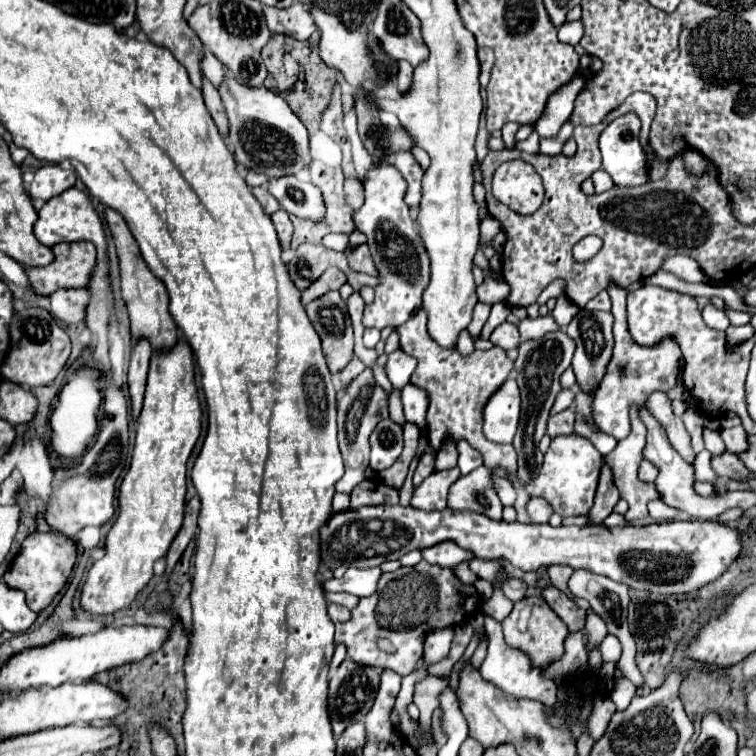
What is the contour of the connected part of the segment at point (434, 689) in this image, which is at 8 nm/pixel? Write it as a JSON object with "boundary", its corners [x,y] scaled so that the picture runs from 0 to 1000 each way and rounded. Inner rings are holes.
{"boundary":[[[566,893],[563,897],[557,898],[554,903],[549,903],[549,919],[546,919],[546,930],[554,935],[557,948],[554,956],[560,959],[560,972],[565,972],[565,967],[570,967],[570,948],[573,940],[578,938],[581,927],[581,917],[594,906],[591,898]]]}

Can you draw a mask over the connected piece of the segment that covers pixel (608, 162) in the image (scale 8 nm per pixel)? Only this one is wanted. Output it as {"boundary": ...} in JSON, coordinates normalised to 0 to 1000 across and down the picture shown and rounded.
{"boundary":[[[829,149],[829,152],[813,157],[811,163],[806,163],[803,171],[795,176],[792,194],[798,202],[798,224],[808,231],[808,237],[816,247],[843,247],[843,245],[851,245],[858,239],[856,205],[853,205],[851,194],[845,192],[845,171],[848,171],[845,155],[840,149]]]}

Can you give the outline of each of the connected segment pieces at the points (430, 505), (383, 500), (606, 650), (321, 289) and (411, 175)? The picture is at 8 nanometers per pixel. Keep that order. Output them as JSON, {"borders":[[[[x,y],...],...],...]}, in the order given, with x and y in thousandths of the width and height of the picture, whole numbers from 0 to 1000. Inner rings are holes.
{"borders":[[[[591,620],[591,623],[575,623],[570,626],[554,644],[549,644],[544,668],[552,673],[573,676],[573,673],[586,673],[591,671],[591,649],[597,639],[607,634],[607,620]]],[[[483,634],[464,649],[464,673],[475,673],[480,668],[525,668],[528,649],[512,644],[504,634]]],[[[803,840],[798,848],[798,874],[800,877],[816,877],[821,866],[821,851],[813,845],[813,840]]],[[[435,353],[406,385],[401,385],[401,401],[406,403],[411,396],[422,396],[422,390],[430,390],[438,382],[448,382],[454,374],[459,374],[459,366],[446,353]]],[[[509,202],[504,210],[522,218],[530,226],[530,231],[538,239],[536,269],[541,274],[549,274],[557,263],[557,237],[560,237],[560,229],[562,229],[557,224],[557,218],[552,216],[552,210],[544,202]]]]}

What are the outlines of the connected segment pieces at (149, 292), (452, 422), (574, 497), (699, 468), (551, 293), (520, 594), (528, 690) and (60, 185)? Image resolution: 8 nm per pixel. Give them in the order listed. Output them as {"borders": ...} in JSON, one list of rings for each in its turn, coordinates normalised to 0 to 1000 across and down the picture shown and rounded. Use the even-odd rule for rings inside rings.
{"borders":[[[[142,276],[139,279],[139,292],[147,303],[152,327],[155,327],[155,337],[157,337],[157,348],[160,348],[160,382],[163,382],[163,396],[168,401],[171,409],[171,422],[173,422],[173,440],[184,448],[187,443],[200,451],[202,462],[226,462],[226,456],[237,448],[237,435],[231,433],[231,425],[226,422],[224,414],[224,393],[221,393],[221,382],[216,377],[213,369],[208,369],[197,353],[192,351],[184,327],[179,321],[179,313],[173,311],[168,292],[155,282]]],[[[554,409],[536,430],[528,435],[530,462],[554,478],[549,493],[544,496],[544,507],[560,512],[567,520],[567,544],[565,544],[565,567],[567,567],[567,589],[581,597],[589,581],[615,581],[626,594],[639,602],[639,610],[647,620],[665,618],[673,626],[684,623],[684,602],[679,589],[649,586],[639,575],[639,538],[649,520],[655,520],[679,488],[679,478],[668,470],[663,459],[649,459],[647,464],[626,464],[620,470],[610,470],[604,459],[581,459],[567,438],[565,438],[565,411]]],[[[742,575],[729,583],[726,597],[721,599],[721,610],[716,626],[694,644],[700,655],[718,657],[726,663],[734,679],[742,684],[755,681],[776,681],[784,671],[784,657],[792,639],[792,626],[798,618],[798,602],[784,591],[784,586],[766,575]]],[[[930,595],[922,601],[917,614],[919,634],[925,638],[935,636],[943,639],[943,642],[948,644],[947,655],[956,655],[960,647],[958,642],[948,636],[946,626],[940,622],[940,606],[942,601],[935,595]],[[933,602],[935,602],[935,604],[933,604]]],[[[742,369],[731,372],[731,374],[713,390],[710,401],[713,401],[713,403],[721,403],[729,393],[739,393],[739,390],[745,390],[745,372],[742,372]]],[[[673,763],[673,766],[665,771],[665,782],[668,782],[668,787],[681,798],[681,795],[689,795],[689,792],[694,790],[697,771],[689,769],[689,766],[679,766],[679,763]]],[[[647,813],[640,816],[642,837],[647,840],[647,861],[642,874],[636,877],[634,888],[639,893],[639,898],[655,903],[660,911],[665,911],[668,917],[689,925],[689,922],[700,922],[700,925],[710,925],[726,935],[731,935],[737,930],[737,919],[734,919],[734,903],[729,898],[724,898],[718,893],[718,882],[705,882],[700,869],[681,858],[681,856],[671,856],[671,851],[665,848],[665,837],[663,837],[663,827]]],[[[60,218],[46,226],[46,237],[38,247],[38,258],[44,263],[65,266],[67,261],[75,261],[78,255],[94,250],[102,239],[102,231],[97,224],[86,224],[81,218]]]]}

